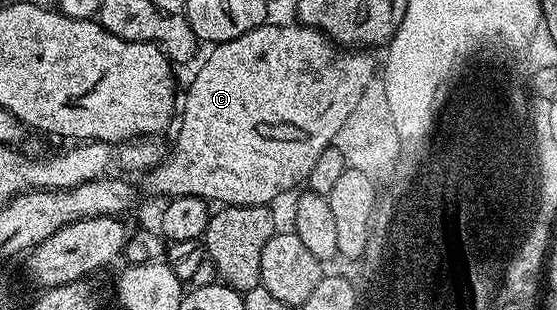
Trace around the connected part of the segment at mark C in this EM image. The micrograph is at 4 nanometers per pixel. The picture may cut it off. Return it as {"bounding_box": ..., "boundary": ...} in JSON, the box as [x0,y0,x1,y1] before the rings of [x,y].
{"bounding_box":[142,21,377,205],"boundary":[[[268,21],[262,27],[253,29],[249,33],[241,33],[241,37],[233,37],[233,41],[216,43],[210,48],[207,60],[195,71],[191,84],[187,87],[187,96],[181,99],[181,114],[177,119],[179,132],[175,135],[175,148],[170,148],[169,154],[157,164],[152,171],[142,176],[143,187],[151,195],[163,195],[162,197],[174,197],[177,195],[192,195],[207,200],[211,205],[271,205],[278,195],[294,189],[298,183],[306,180],[307,174],[317,165],[317,157],[325,153],[327,147],[336,142],[341,127],[348,120],[349,115],[361,100],[366,87],[374,81],[377,72],[377,62],[371,53],[364,53],[359,49],[344,49],[337,43],[332,43],[327,36],[323,35],[314,27],[278,27],[274,21]]]}

